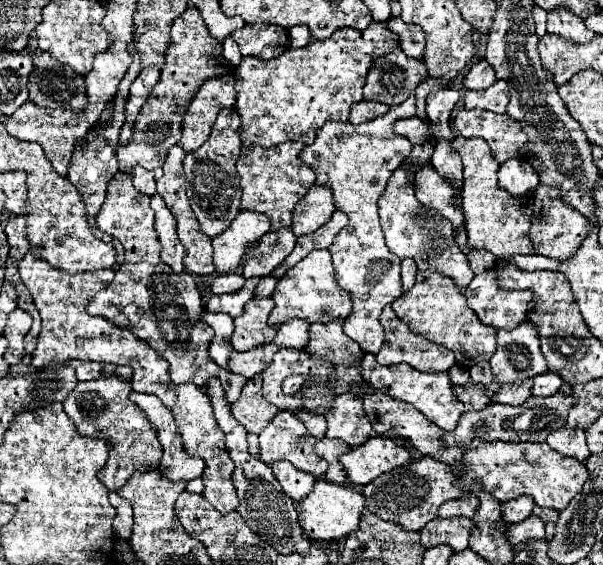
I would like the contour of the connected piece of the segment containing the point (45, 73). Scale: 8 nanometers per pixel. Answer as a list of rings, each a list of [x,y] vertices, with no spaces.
[[[48,52],[34,54],[34,70],[28,82],[30,102],[42,108],[64,108],[82,112],[88,104],[84,76],[72,72]]]

